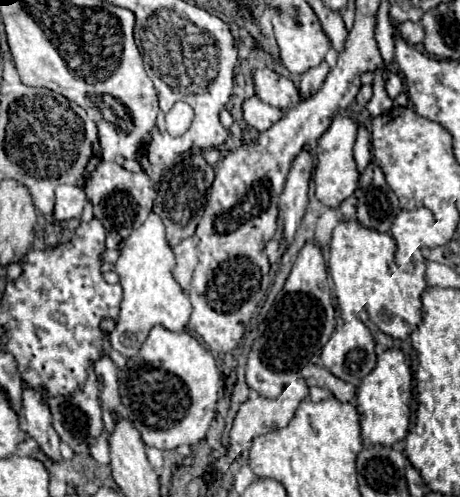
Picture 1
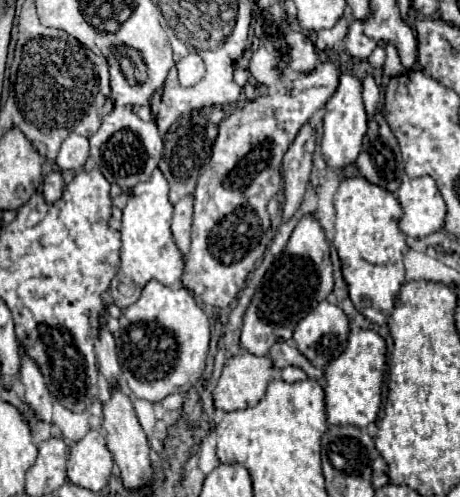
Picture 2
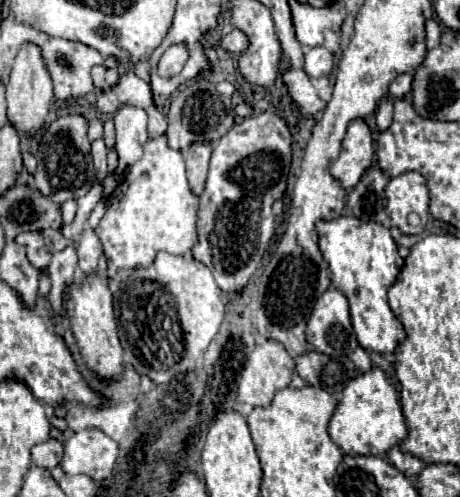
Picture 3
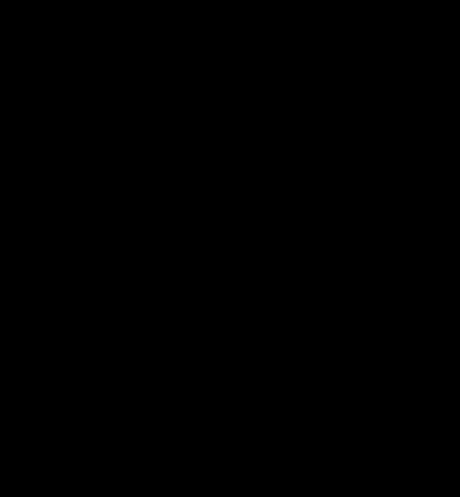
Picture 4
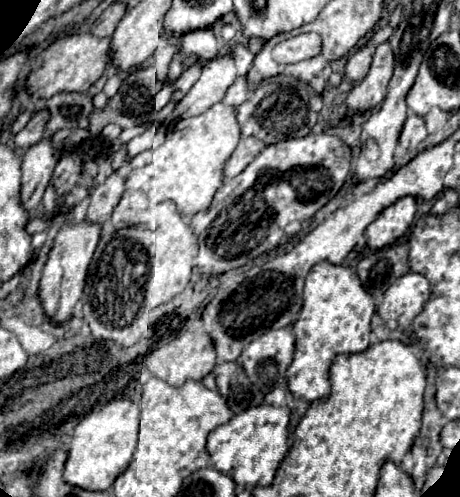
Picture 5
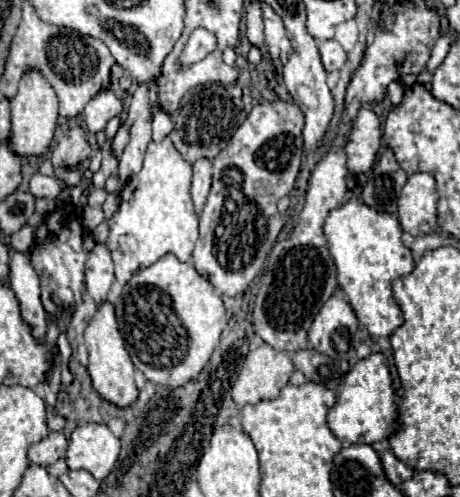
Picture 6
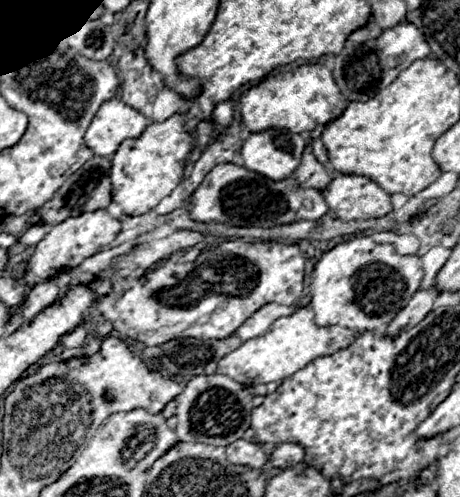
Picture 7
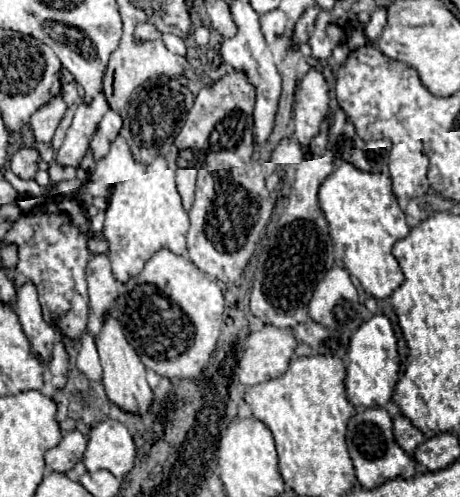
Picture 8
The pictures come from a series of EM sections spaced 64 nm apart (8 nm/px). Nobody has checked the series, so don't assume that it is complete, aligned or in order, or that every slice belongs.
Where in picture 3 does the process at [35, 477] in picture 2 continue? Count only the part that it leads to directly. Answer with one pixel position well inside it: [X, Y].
[47, 455]

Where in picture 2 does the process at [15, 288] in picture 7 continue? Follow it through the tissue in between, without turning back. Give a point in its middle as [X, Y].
[328, 39]

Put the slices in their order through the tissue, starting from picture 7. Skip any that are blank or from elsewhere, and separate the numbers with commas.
7, 2, 1, 8, 6, 5, 3

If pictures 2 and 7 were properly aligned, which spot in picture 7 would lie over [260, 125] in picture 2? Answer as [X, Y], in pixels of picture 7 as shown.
[123, 308]

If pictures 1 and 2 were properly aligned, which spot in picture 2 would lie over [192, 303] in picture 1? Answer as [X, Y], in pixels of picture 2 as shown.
[191, 255]

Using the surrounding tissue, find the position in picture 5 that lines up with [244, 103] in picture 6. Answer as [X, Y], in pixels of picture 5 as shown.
[314, 120]

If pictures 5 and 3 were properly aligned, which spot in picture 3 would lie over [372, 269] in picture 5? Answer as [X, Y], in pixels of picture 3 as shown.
[366, 196]

